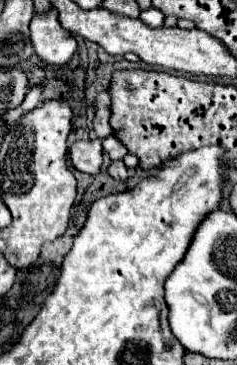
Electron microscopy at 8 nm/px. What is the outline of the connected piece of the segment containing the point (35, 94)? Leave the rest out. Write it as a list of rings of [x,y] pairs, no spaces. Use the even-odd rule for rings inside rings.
[[[42,84],[34,86],[34,88],[26,94],[26,98],[24,98],[24,102],[22,102],[22,110],[24,110],[24,112],[28,112],[28,110],[36,108],[36,106],[40,104],[40,100],[42,100],[42,92],[44,92]]]

